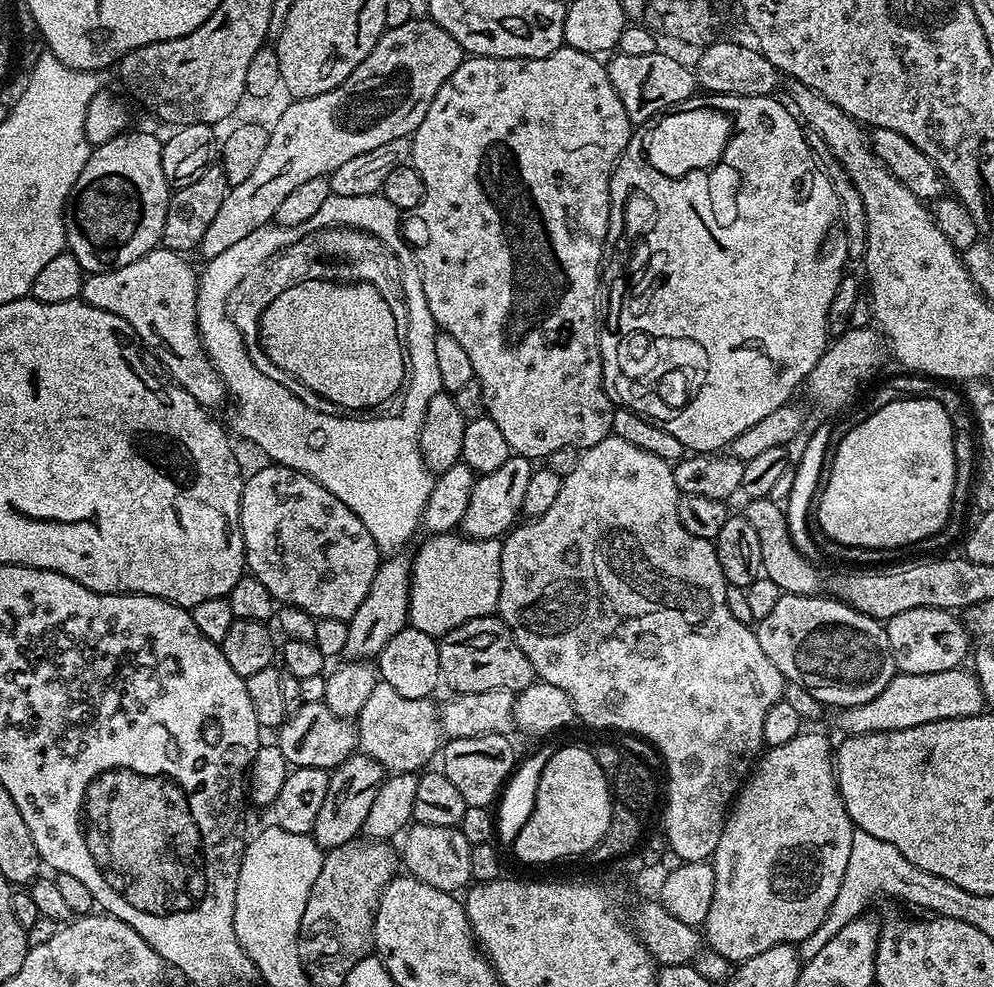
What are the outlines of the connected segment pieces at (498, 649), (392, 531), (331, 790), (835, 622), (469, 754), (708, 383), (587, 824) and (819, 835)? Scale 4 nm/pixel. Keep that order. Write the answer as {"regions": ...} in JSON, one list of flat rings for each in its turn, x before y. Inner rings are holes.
{"regions":[[[493,614,474,618,454,630,450,630,445,636,439,637,440,649,438,650,438,662,440,663,440,679,445,685,449,684,453,693,481,692,482,690,502,690,503,688,513,694,526,690,526,686,537,683,538,677,534,666,530,666,530,658,522,654,522,646,514,638,514,634,499,615]],[[265,226,263,228,255,228,246,238,242,238,242,242,234,242,234,246,230,246,230,250,222,250,222,254,218,254,218,258,207,261,198,276,198,287,196,290,196,326,200,330,200,340,204,343,204,348,208,351,208,356,212,359,213,366,218,370,218,374,224,379,224,386,229,397,236,399,236,417,233,418,232,424,236,427,236,432,240,436,249,436,262,451,268,455,267,459,274,464,281,464,287,468,298,470,302,474,306,474,310,478,317,480,322,486,326,486,326,490,330,490,330,494,334,494,334,498,338,498,338,502,342,502,346,506,350,506,350,510,354,510,354,514,358,514,358,518,362,518,362,522,366,526,366,530,370,530,370,538,374,538,374,542,380,548,381,553,392,554,395,548,400,548,412,535,416,532,416,527,421,527,422,517,424,515,424,507,430,498,430,490,434,474,426,466,426,462,420,453,420,431,422,430,422,422,426,414,426,406,430,406,430,398,434,398,434,394,442,391,440,379,438,378,438,361,434,355,434,338,437,334,436,323,430,314,430,306,426,302,426,294,422,286,422,278,420,277,419,267,405,271,404,294,406,296,407,317,406,317,406,338,410,346,410,383,406,389,406,399,402,401,402,406,395,409,391,414,380,417,366,417,368,424,356,424,356,417,348,417,347,420,332,420,332,416,316,416,316,412,308,412,308,408,304,408,304,404,300,404,300,400,292,400,292,396,288,396,288,392,284,392,284,388,280,388,280,384,272,384,272,380,264,380,264,376,260,376,260,372,256,372,256,368,252,368,252,364,248,364,248,356,244,356,244,348,240,348,240,336,236,336,236,328,232,328,232,324,228,324,228,320,224,320,224,296,233,299,234,293,241,287,245,273,250,273,253,264,257,261,263,261,267,256,276,254,289,240,296,240,300,236,301,231,295,233,288,226]],[[353,754,341,762,330,775,326,799,322,802,322,810,318,810,318,822,314,822,310,833,312,839,325,850,357,839,366,822,366,814,370,814,370,806,374,806,374,798,378,798,378,790,385,779,384,768,369,756]],[[781,594,774,605,774,610,755,625,758,646,762,646,766,658,770,658,774,666,778,666,785,681,812,689,816,694,816,701,821,706,833,704,836,710,843,710,870,702,870,698,878,698,878,694,882,694,882,690,886,690,893,676,897,675,885,625,872,616,854,610,839,598,819,600,820,598,816,594,810,596]],[[490,734,489,736,448,740,443,745,442,771,444,776,450,778,450,783,457,788,458,794,462,794,469,808,474,806,487,808,497,803,504,785,518,764,518,757,516,758,516,752,512,749,510,741,508,736]],[[697,94,697,95,695,95,695,96,693,96,693,97,692,97,692,99,691,99,691,100,684,100,684,101,683,101,683,102,681,102,681,103,680,103,680,105,679,105,679,106,677,106,677,107,675,107,675,108,673,108,673,109,671,109,671,110,669,110,669,111,667,111,667,112,661,112,661,113,660,113,660,115,659,115,659,116,657,116,657,117,655,117,655,118,653,118,653,119,651,119,651,120,647,120,647,122,646,122,646,123,644,123,644,124,641,124,641,125,639,125,639,127,637,127,637,128,636,128,636,129,635,129,635,131,633,131,633,134,632,134,632,137,631,137,631,138,630,138,630,142,629,142,629,143,628,143,628,145,627,145,627,146,626,146,626,150,625,150,625,151,624,151,624,153,622,153,622,155,620,155,620,161,619,161,619,162,617,162,617,163,616,163,616,169,615,169,615,170,614,170,614,171,612,171,612,181,611,181,611,182,610,182,610,218,609,218,609,219,608,219,608,233,607,233,607,234,606,234,606,245,608,245,608,246,614,246,614,244,616,244,616,249,611,249,611,252,610,252,610,260,622,260,622,262,624,262,624,260,628,260,628,258,634,258,634,254,636,254,636,250,638,250,638,248,642,248,642,246,644,246,644,248,646,248,646,250,648,250,648,254,646,254,646,260,644,260,644,264,642,264,642,266,638,266,638,270,636,270,636,272,634,272,634,274,629,274,629,275,628,275,628,276,626,276,626,275,621,275,621,276,620,276,620,277,619,277,619,279,617,279,617,280,620,280,620,281,618,281,618,282,617,282,617,284,616,284,616,285,614,285,614,286,613,286,613,288,612,288,612,289,610,289,610,290,609,290,609,292,608,292,608,308,609,308,609,313,610,313,610,316,611,316,611,319,612,319,612,320,616,320,616,321,618,321,618,323,620,323,620,326,638,326,638,328,692,328,692,332,688,332,688,334,682,334,682,332,680,332,680,334,622,334,622,342,620,342,620,346,618,346,618,348,616,348,616,350,614,350,614,348,612,348,612,346,608,346,608,352,600,352,600,358,601,358,601,361,602,361,602,363,603,363,603,366,604,366,604,386,605,386,605,388,607,388,607,390,608,390,608,394,609,394,609,397,612,397,612,398,615,398,615,399,616,399,616,400,617,400,617,401,619,401,619,400,618,400,618,399,620,399,620,401,619,401,619,403,620,403,620,404,621,404,621,405,623,405,623,407,626,407,626,408,629,408,629,409,630,409,630,410,634,410,634,411,635,411,635,412,636,412,636,413,637,413,637,414,638,414,638,415,639,415,639,416,646,416,646,417,648,417,648,419,649,419,649,420,654,420,654,421,656,421,656,423,658,423,658,424,662,424,662,425,663,425,663,426,664,426,664,428,665,428,665,429,666,429,666,430,670,430,670,434,674,434,674,438,678,438,678,442,682,442,682,446,683,446,683,447,684,447,684,449,686,449,686,450,687,450,687,451,688,451,688,452,689,452,689,453,692,453,692,454,716,454,716,453,719,453,719,452,720,452,720,451,721,451,721,450,724,450,724,449,727,449,727,448,728,448,728,447,729,447,729,445,731,445,731,442,732,442,732,440,733,440,733,439,734,439,734,438,738,438,738,434,742,434,742,430,750,430,750,426,754,426,754,422,758,422,758,421,759,421,759,420,761,420,761,419,762,419,762,418,766,418,766,414,774,414,774,410,778,410,778,409,779,409,779,408,780,408,780,407,781,407,781,406,782,406,782,405,784,405,784,404,787,404,787,403,789,403,789,401,791,401,791,400,792,400,792,399,793,399,793,398,792,398,792,397,791,397,791,396,792,396,792,391,794,391,794,390,795,390,795,388,796,388,796,387,798,387,798,386,799,386,799,384,800,384,800,387,801,387,801,385,803,385,803,384,804,384,804,383,805,383,805,381,807,381,807,378,808,378,808,375,809,375,809,374,810,374,810,370,814,370,814,366,818,366,818,358,822,358,822,354,823,354,823,353,824,353,824,352,825,352,825,350,827,350,827,349,828,349,828,345,829,345,829,343,830,343,830,333,829,333,829,330,828,330,828,311,829,311,829,310,830,310,830,302,834,302,834,290,838,290,838,282,839,282,839,281,840,281,840,280,841,280,841,278,843,278,843,276,844,276,844,275,845,275,845,274,846,274,846,268,844,268,844,264,845,264,845,265,846,265,846,260,845,260,845,257,844,257,844,256,843,256,843,255,841,255,841,253,840,253,840,252,839,252,839,251,837,251,837,252,838,252,838,253,836,253,836,252,835,252,835,250,834,250,834,249,832,249,832,248,824,248,824,247,826,247,826,246,827,246,827,244,828,244,828,231,830,231,830,230,831,230,831,228,832,228,832,227,834,227,834,226,835,226,835,224,836,224,836,227,837,227,837,224,838,224,838,221,839,221,839,220,840,220,840,219,841,219,841,216,842,216,842,213,841,213,841,210,840,210,840,200,839,200,839,198,837,198,837,197,836,197,836,192,835,192,835,190,834,190,834,189,833,189,833,188,832,188,832,186,831,186,831,182,830,182,830,181,829,181,829,180,828,180,828,178,827,178,827,176,825,176,825,169,824,169,824,168,823,168,823,167,820,167,820,166,818,166,818,168,816,168,816,164,817,164,817,165,818,165,818,160,817,160,817,157,816,157,816,156,815,156,815,155,814,155,814,153,813,153,813,151,812,151,812,146,811,146,811,143,810,143,810,141,808,141,808,140,807,140,807,138,806,138,806,137,805,137,805,136,804,136,804,131,805,131,805,129,804,129,804,128,803,128,803,127,802,127,802,124,801,124,801,121,800,121,800,120,799,120,799,119,797,119,797,117,796,117,796,116,795,116,795,115,793,115,793,113,792,113,792,112,791,112,791,111,789,111,789,109,788,109,788,108,787,108,787,107,785,107,785,108,786,108,786,109,784,109,784,108,783,108,783,106,782,106,782,105,780,105,780,104,779,104,779,102,778,102,778,101,776,101,776,98,773,98,773,97,772,97,772,96,717,96,717,95,715,95,715,94],[660,274,668,274,668,276,666,276,666,284,664,284,664,286,662,286,662,292,666,292,666,298,664,298,664,296,652,296,652,292,658,292,658,290,660,290],[620,314,670,314,670,316,668,316,668,318,619,318,619,316,620,316]],[[568,744,565,748,557,747,553,756,545,764,545,769,542,770,541,776,538,778,537,797,534,800,533,813,530,814,530,818,526,819,526,824,522,826,521,832,517,838,510,845,511,851,516,851,516,856,524,864,552,864,555,860,564,860,567,856,580,856,583,854,591,853,595,848,596,843,601,840,605,834,608,833,608,827,612,821,612,795,608,789,608,783,606,782,606,774,602,774,602,766,598,766,596,761,595,751,589,750,588,752,584,748,579,748,576,744]],[[804,730,792,738,790,742,786,742,785,745,768,748,759,757,757,764,752,766,740,791,736,793,724,821,722,838,718,838,718,846,710,858,714,870,714,898,710,898,710,912,706,914,702,925,702,936,707,947,711,951,722,954,722,958,726,958,730,962,743,962,754,958,754,954,762,954,779,944,799,945,802,938,814,934,814,930,818,930,818,926,822,926,834,898,838,898,838,890,842,886,842,878,846,874,846,862,850,862,853,831,853,822,846,814,836,786,832,742,829,742,824,735,818,732]]]}

